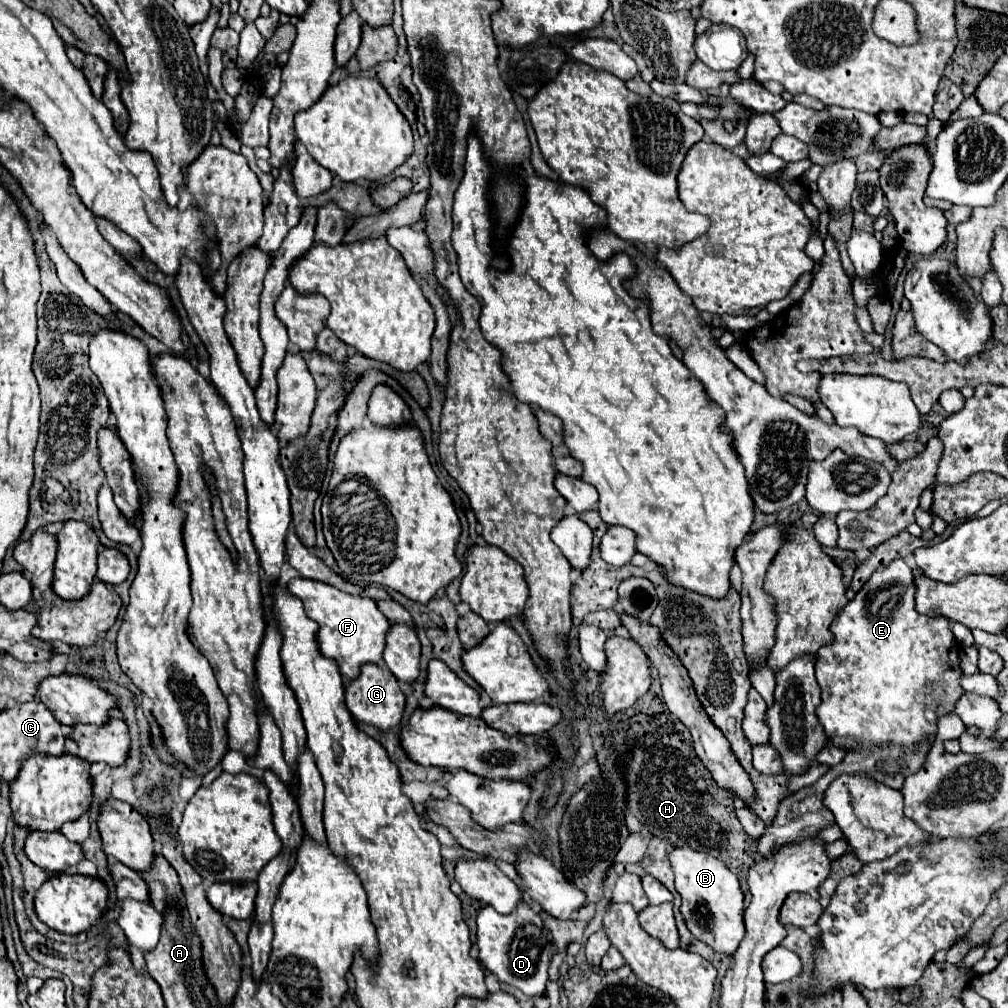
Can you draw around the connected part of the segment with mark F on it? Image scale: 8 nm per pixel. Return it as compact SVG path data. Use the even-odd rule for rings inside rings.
M292 579L288 583L288 589L292 591L292 595L296 595L304 603L306 615L320 625L320 629L318 629L320 651L322 651L322 655L332 657L332 659L336 659L340 663L340 673L344 675L346 681L356 679L360 675L360 667L362 665L366 665L366 663L382 663L382 655L384 655L384 649L386 649L386 635L388 635L392 625L390 625L388 617L382 615L382 611L378 609L374 599L356 597L356 595L344 593L344 591L338 591L332 585L326 585L326 583L320 583L320 581L312 581L312 579Z

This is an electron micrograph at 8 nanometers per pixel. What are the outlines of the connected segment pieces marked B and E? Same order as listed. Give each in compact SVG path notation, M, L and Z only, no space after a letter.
M674 849L670 853L670 863L676 875L676 891L682 897L682 915L690 933L712 947L718 953L732 957L736 947L746 935L744 927L744 893L740 889L738 877L726 867L726 863L710 853L700 853L694 849Z
M896 559L888 567L874 571L858 591L858 597L832 621L830 631L834 643L832 647L824 647L816 661L816 681L822 689L822 705L816 709L816 715L828 741L852 753L890 745L900 745L902 751L916 751L918 745L932 747L938 733L938 719L954 713L956 701L964 695L960 685L964 675L960 667L960 645L946 617L930 617L916 611L914 573L904 559Z

